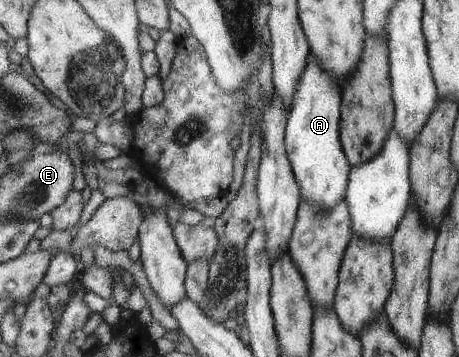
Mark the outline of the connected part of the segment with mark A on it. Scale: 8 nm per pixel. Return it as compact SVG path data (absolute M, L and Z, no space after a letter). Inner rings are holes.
M310 55L288 108L284 141L301 198L329 208L344 198L350 164L340 141L341 88L338 82Z

